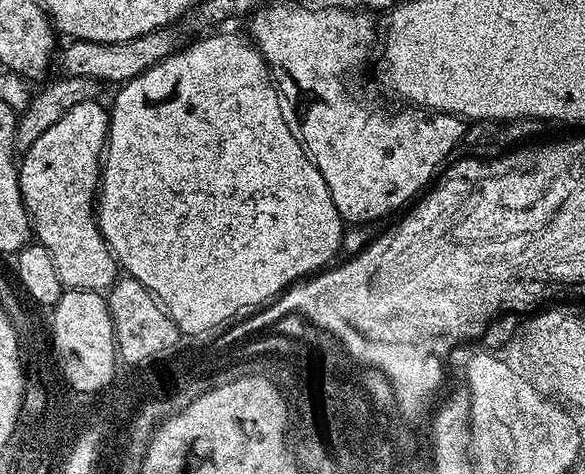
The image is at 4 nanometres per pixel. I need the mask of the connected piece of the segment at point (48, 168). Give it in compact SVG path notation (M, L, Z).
M100 100L75 103L61 119L56 120L43 135L31 144L19 161L21 198L29 213L36 240L51 255L59 279L65 289L108 291L117 283L119 266L110 251L95 216L95 198L101 184L105 146L109 140L109 109Z

